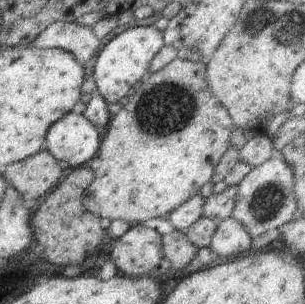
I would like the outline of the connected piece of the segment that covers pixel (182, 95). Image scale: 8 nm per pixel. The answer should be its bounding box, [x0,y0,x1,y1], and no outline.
[81,58,232,226]

